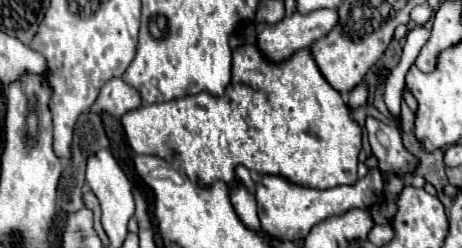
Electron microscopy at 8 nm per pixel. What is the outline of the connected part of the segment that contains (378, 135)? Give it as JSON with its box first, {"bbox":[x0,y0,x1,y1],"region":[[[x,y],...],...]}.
{"bbox":[367,117,417,175],"region":[[[367,117],[367,133],[369,133],[369,143],[373,149],[373,155],[379,161],[381,173],[399,173],[405,175],[409,173],[417,161],[411,157],[403,143],[401,143],[401,133],[397,127],[391,127],[387,123],[381,123],[373,117]]]}

